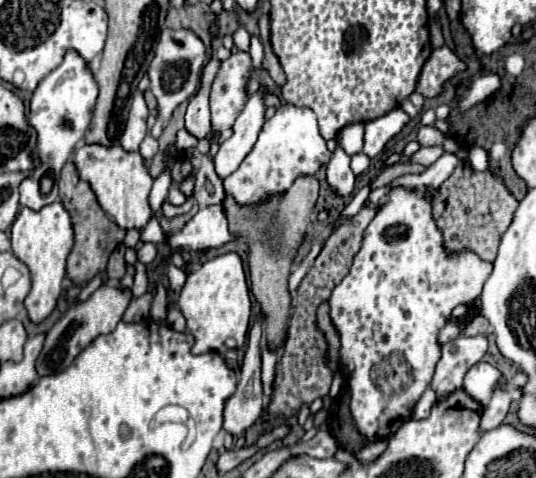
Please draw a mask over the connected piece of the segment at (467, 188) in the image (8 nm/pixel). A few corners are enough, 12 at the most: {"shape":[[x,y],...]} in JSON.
{"shape":[[460,163],[426,189],[448,249],[492,263],[518,205]]}

